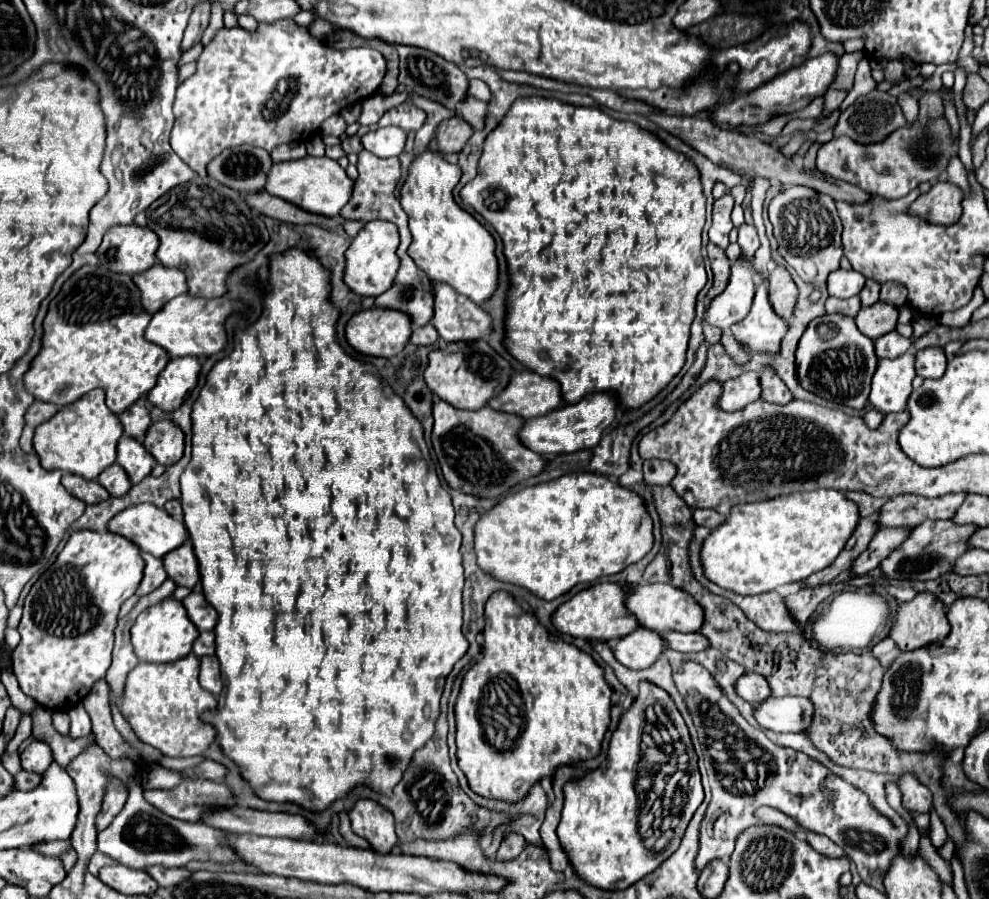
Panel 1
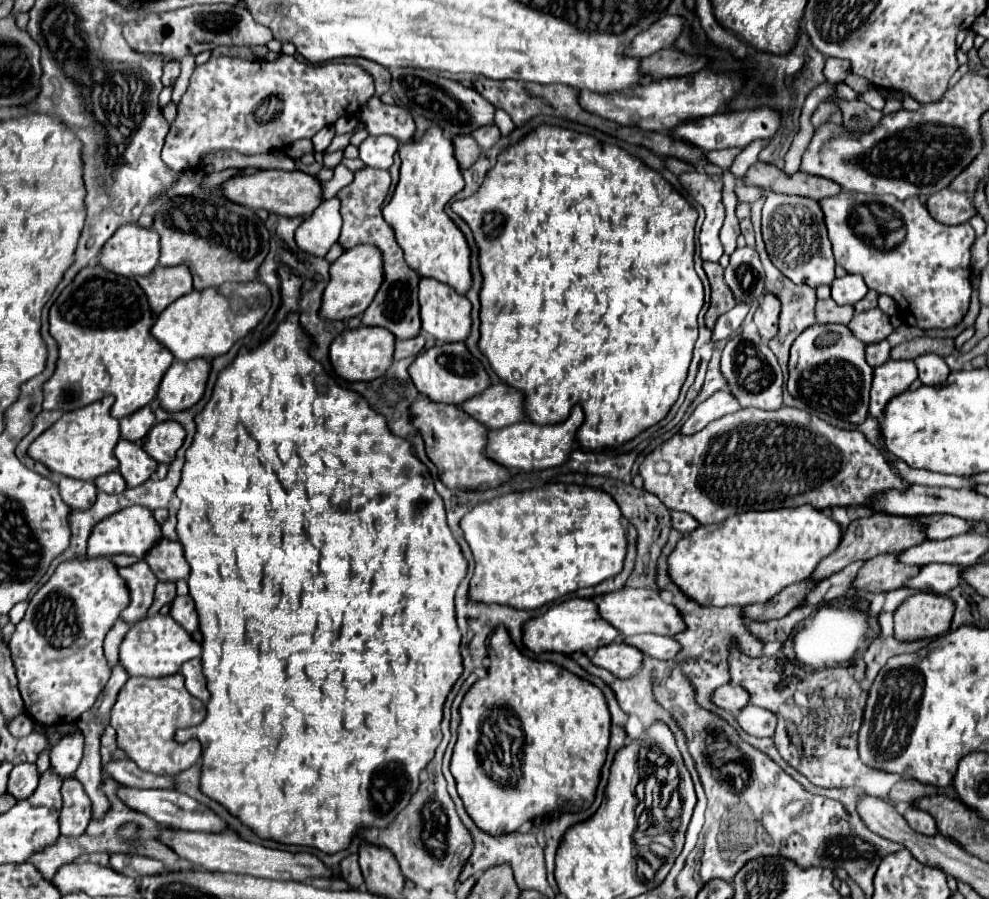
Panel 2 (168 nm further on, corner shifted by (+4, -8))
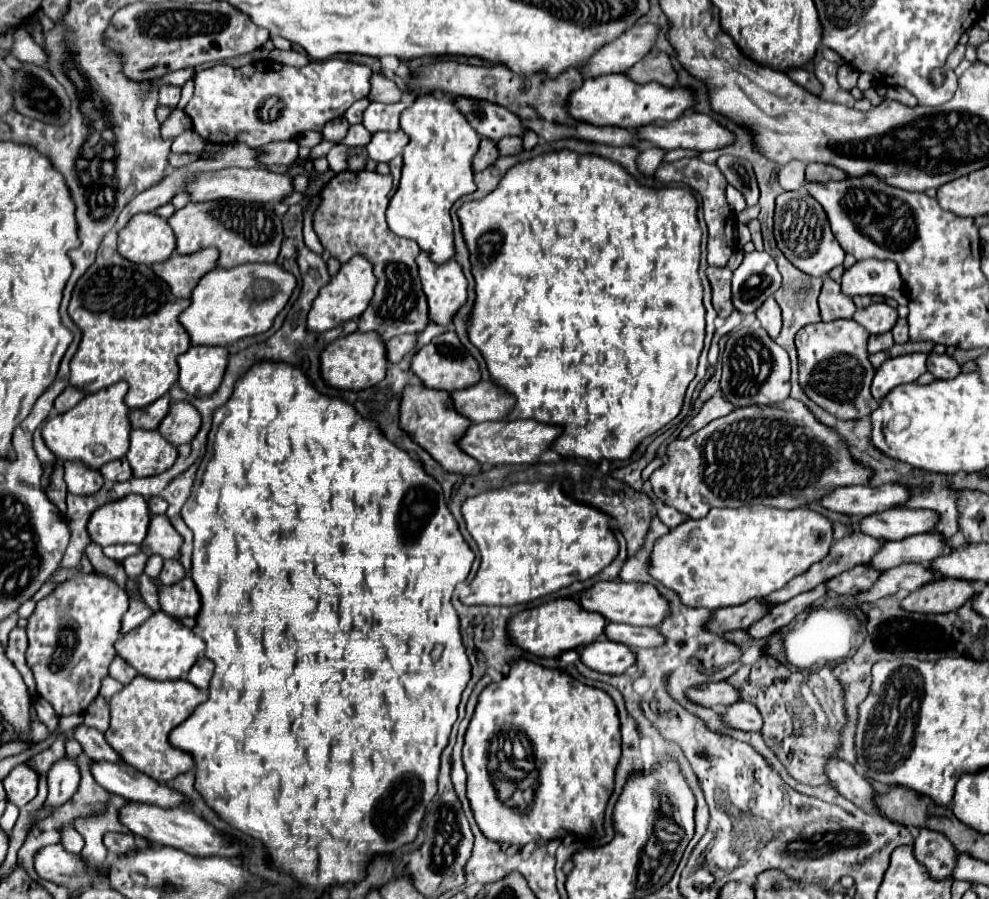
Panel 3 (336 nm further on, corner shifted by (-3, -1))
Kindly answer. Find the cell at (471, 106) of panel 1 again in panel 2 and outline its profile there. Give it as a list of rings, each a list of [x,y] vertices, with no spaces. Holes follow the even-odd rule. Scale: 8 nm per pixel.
[[[482,127],[482,129],[474,131],[472,137],[474,137],[474,139],[478,141],[478,145],[486,151],[486,149],[490,149],[492,145],[496,145],[496,143],[500,141],[500,131],[498,131],[498,127]]]

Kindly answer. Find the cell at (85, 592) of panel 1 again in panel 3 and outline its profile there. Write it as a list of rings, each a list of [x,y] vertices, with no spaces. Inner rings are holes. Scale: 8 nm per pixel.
[[[77,572],[37,602],[25,626],[29,638],[25,658],[35,676],[37,694],[53,706],[57,716],[83,714],[99,694],[127,608],[127,592],[101,572]]]

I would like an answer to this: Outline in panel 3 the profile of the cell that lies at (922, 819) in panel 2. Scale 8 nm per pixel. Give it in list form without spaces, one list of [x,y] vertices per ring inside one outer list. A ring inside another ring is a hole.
[[[919,828],[919,836],[915,840],[915,856],[929,870],[929,874],[937,878],[951,876],[957,856],[953,850],[953,844],[949,844],[949,840],[941,836],[941,832]]]

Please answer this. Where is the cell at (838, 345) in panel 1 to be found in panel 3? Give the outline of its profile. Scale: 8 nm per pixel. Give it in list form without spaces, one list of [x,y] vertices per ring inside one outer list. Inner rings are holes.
[[[853,320],[817,322],[801,328],[795,336],[799,354],[799,384],[803,392],[823,410],[841,420],[859,420],[869,416],[879,402],[871,396],[875,368],[867,352],[869,332]]]

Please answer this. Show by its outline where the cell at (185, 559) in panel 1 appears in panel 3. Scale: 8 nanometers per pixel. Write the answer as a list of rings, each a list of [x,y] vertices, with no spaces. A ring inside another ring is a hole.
[[[165,514],[153,516],[151,524],[149,524],[149,532],[147,532],[145,540],[143,540],[145,554],[147,556],[159,554],[163,560],[171,560],[171,558],[179,558],[181,546],[183,546],[183,538],[169,524],[167,516]]]

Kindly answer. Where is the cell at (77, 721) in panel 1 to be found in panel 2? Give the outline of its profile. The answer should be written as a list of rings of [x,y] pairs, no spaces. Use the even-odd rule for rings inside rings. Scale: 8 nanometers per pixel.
[[[80,733],[66,735],[52,747],[50,767],[60,779],[74,777],[74,771],[78,769],[78,763],[82,759],[82,747],[84,747],[84,737]]]

